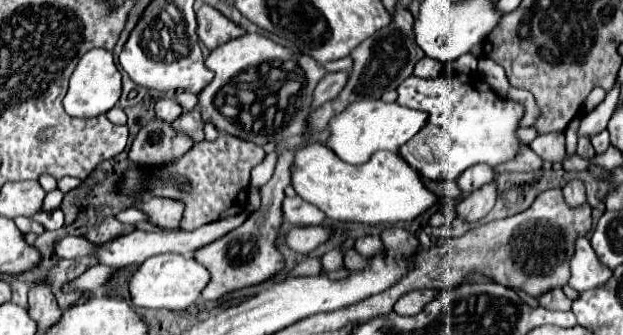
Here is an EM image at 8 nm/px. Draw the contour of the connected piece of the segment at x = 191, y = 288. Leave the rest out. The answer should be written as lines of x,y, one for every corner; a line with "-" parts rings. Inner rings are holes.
156,255
146,259
130,277
130,299
144,309
188,309
208,283
208,271
186,255

